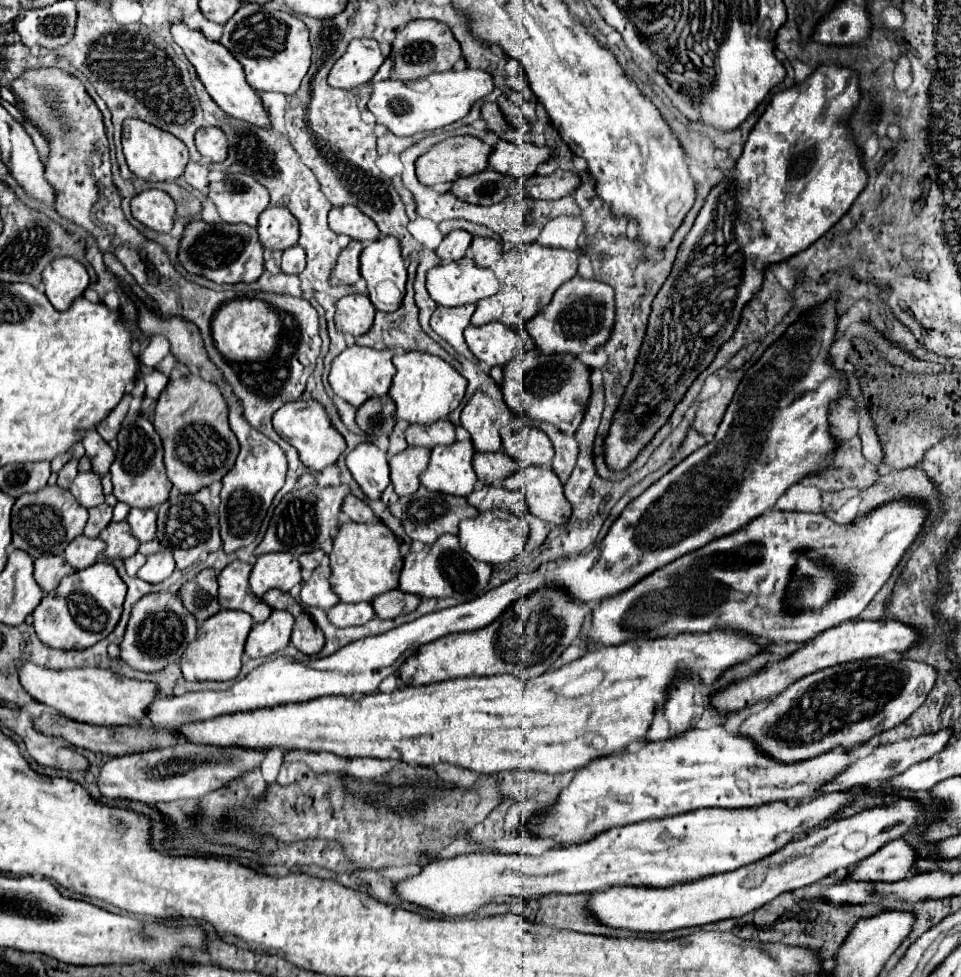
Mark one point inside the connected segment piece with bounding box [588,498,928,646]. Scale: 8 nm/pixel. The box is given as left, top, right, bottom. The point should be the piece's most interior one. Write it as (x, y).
(738, 582)

